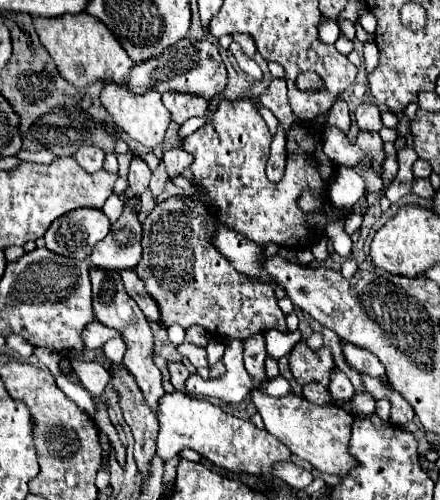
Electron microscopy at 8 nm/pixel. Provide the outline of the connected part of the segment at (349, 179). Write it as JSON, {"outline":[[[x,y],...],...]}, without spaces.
{"outline":[[[349,166],[337,170],[331,186],[329,186],[329,200],[337,208],[349,208],[359,198],[363,198],[365,182],[363,178]]]}

